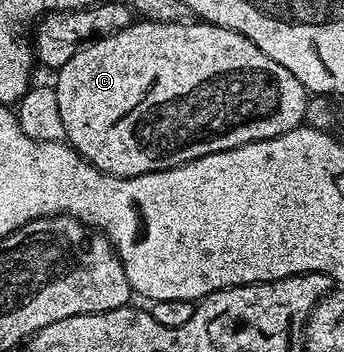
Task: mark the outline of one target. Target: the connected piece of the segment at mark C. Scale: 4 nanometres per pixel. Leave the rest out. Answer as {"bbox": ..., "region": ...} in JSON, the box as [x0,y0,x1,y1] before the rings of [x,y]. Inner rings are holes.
{"bbox":[52,19,308,177],"region":[[[201,19],[176,23],[135,20],[133,25],[84,45],[80,51],[76,51],[72,59],[68,59],[68,63],[64,63],[62,68],[57,70],[55,77],[58,78],[53,79],[52,86],[60,109],[65,140],[88,164],[95,165],[100,172],[113,177],[135,177],[152,171],[174,170],[178,165],[195,161],[204,155],[212,155],[216,151],[228,151],[236,147],[244,147],[244,143],[267,141],[276,135],[284,135],[284,131],[298,128],[306,119],[308,91],[302,86],[300,79],[296,79],[296,75],[288,71],[288,67],[276,63],[276,59],[268,59],[268,55],[264,55],[264,51],[260,51],[260,47],[256,47],[256,43],[252,43],[244,35],[228,27],[210,25]]]}

